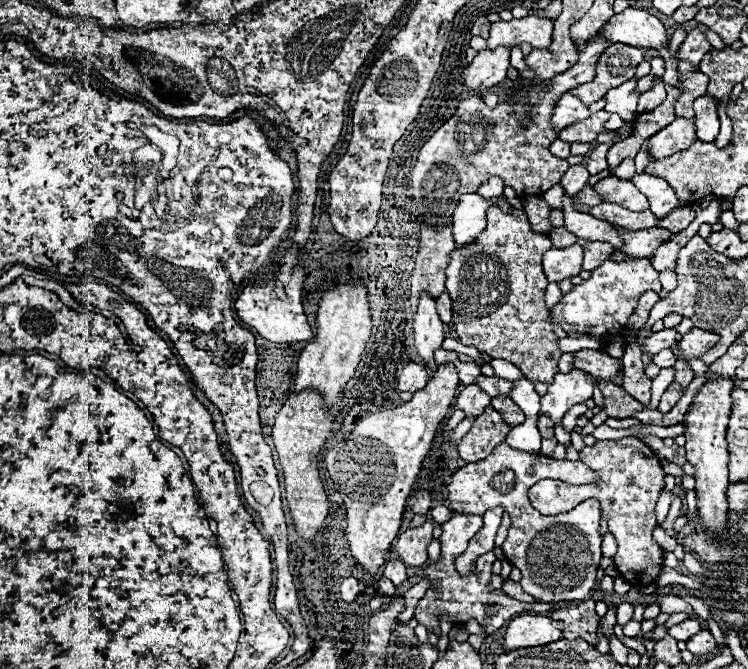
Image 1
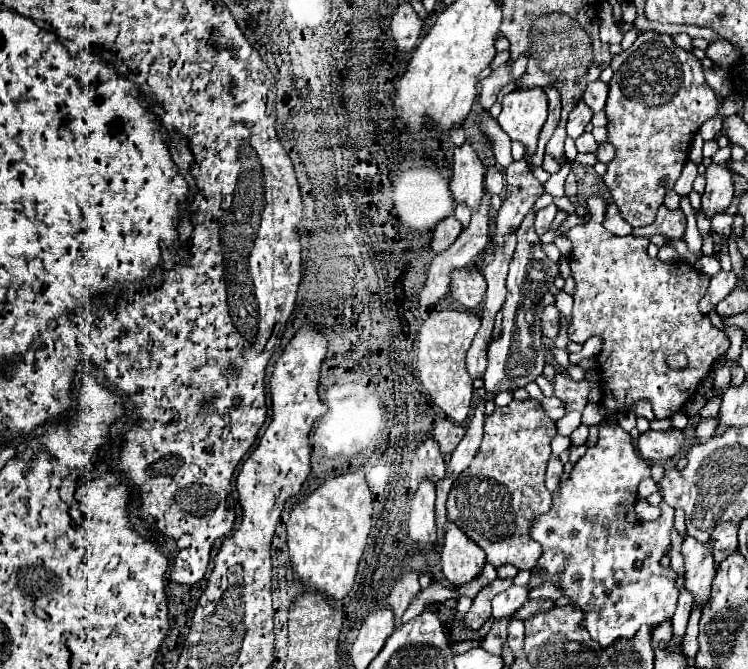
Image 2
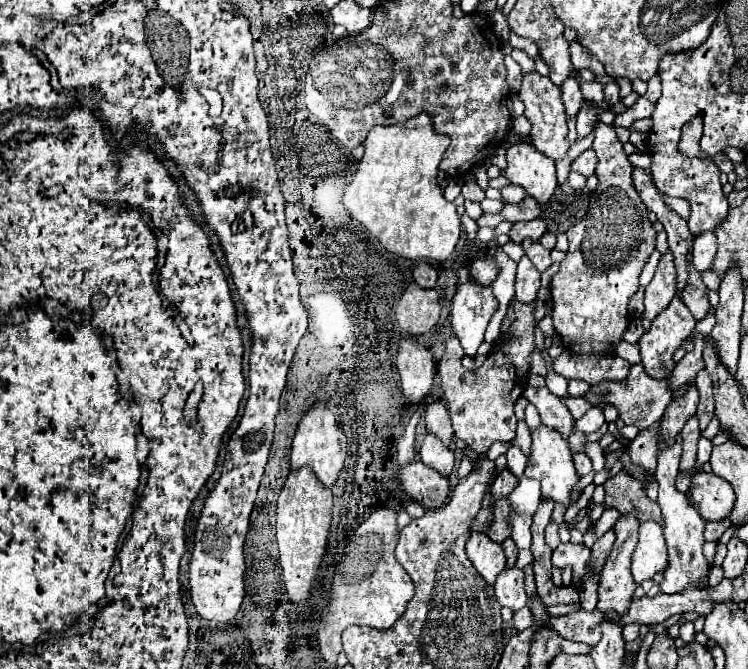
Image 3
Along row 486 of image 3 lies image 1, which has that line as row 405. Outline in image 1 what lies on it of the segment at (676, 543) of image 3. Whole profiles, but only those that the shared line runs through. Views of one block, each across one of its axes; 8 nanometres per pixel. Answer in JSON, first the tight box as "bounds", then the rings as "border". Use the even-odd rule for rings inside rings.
{"bounds":[658,382,686,414],"border":[[[672,382],[672,384],[668,386],[668,390],[662,394],[658,410],[660,410],[662,414],[670,412],[670,410],[676,406],[676,402],[682,398],[682,394],[684,394],[684,392],[686,392],[686,386],[678,386],[676,382]]]}

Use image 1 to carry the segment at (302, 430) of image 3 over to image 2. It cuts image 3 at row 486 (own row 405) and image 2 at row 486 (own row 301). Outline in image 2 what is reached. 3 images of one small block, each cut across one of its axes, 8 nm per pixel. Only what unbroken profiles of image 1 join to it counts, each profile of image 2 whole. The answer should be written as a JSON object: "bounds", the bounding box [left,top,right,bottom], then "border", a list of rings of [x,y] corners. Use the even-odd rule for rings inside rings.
{"bounds":[286,472,372,600],"border":[[[352,472],[352,474],[338,476],[338,478],[326,480],[320,488],[316,488],[304,502],[300,502],[292,510],[290,520],[286,524],[290,562],[292,562],[292,570],[296,572],[298,580],[304,586],[316,588],[316,592],[322,592],[324,596],[342,600],[354,584],[358,562],[360,562],[362,552],[368,542],[370,522],[372,522],[372,494],[366,484],[364,472]]]}

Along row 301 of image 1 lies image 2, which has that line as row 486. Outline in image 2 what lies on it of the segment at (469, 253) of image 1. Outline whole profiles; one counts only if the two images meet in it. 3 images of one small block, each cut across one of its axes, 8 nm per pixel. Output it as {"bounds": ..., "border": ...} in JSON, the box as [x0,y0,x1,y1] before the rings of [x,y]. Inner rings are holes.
{"bounds":[446,400,556,570],"border":[[[514,400],[514,402],[510,402],[508,406],[496,408],[494,414],[490,414],[490,416],[484,418],[484,440],[482,440],[482,446],[480,446],[478,454],[474,456],[472,464],[470,464],[470,466],[454,480],[454,484],[452,484],[452,490],[450,490],[448,502],[446,502],[448,520],[450,520],[452,524],[456,524],[468,538],[472,538],[472,540],[486,552],[486,558],[488,558],[488,562],[490,562],[494,568],[500,568],[500,566],[504,566],[504,564],[512,564],[512,566],[516,566],[518,570],[532,570],[532,568],[538,564],[538,558],[542,556],[542,546],[538,546],[538,542],[534,542],[534,540],[530,538],[530,528],[532,528],[534,518],[546,514],[546,510],[550,510],[550,506],[552,506],[552,496],[550,496],[550,492],[548,492],[546,486],[544,486],[544,474],[546,474],[546,464],[548,464],[548,460],[550,460],[550,440],[552,440],[554,436],[556,436],[556,422],[546,414],[546,410],[542,408],[542,404],[536,402],[536,400],[524,400],[524,402]]]}

